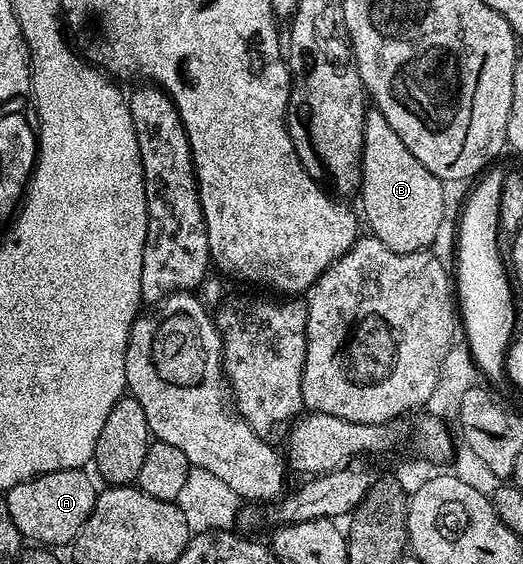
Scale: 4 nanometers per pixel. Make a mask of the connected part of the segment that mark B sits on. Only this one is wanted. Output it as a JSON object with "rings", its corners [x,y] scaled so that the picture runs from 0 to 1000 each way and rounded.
{"rings":[[[717,188],[696,200],[692,266],[685,349],[696,367],[696,383],[711,402],[706,404],[709,417],[761,450],[824,441],[849,397],[851,321],[822,309],[822,301],[776,266],[776,252],[761,245],[761,236]]]}

